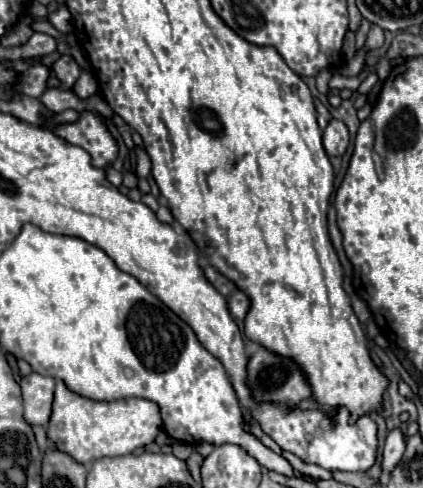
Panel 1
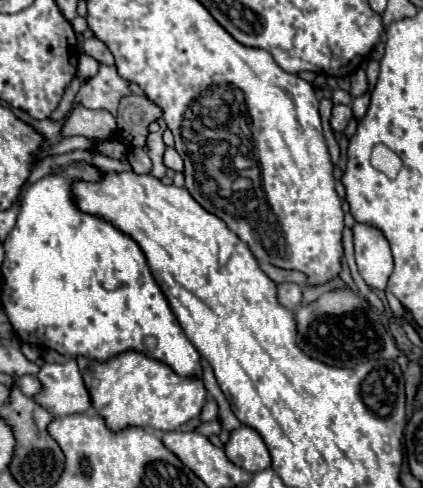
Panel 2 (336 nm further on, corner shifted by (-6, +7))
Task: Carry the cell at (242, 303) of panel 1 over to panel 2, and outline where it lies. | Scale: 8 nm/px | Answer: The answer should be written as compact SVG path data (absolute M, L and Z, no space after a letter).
M278 284L278 296L280 296L280 304L284 304L284 308L296 310L300 306L302 288L298 284Z

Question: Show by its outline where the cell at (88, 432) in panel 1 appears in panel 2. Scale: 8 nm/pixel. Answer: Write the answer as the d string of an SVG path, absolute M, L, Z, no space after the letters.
M124 352L108 362L96 362L84 356L76 358L84 384L92 398L92 408L104 418L112 432L122 432L130 426L176 430L190 418L196 418L206 400L202 380L182 378L166 364L152 360L140 352Z

